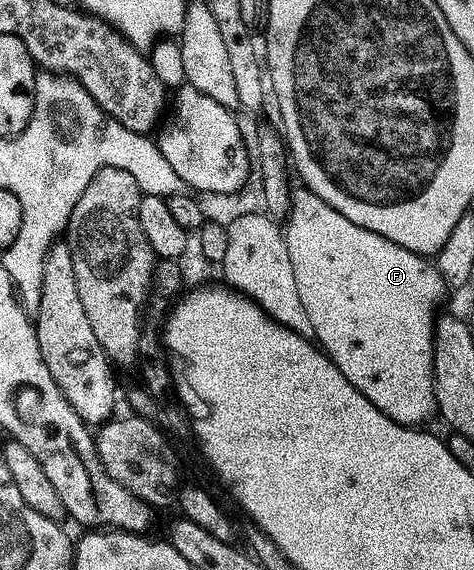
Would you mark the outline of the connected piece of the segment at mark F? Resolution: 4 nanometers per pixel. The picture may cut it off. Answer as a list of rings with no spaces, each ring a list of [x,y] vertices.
[[[306,188],[296,189],[292,193],[291,213],[285,222],[285,237],[289,248],[289,260],[293,260],[293,268],[297,276],[297,292],[301,292],[301,304],[305,304],[305,312],[309,312],[311,334],[323,353],[333,360],[333,364],[337,364],[337,368],[341,368],[345,380],[349,380],[349,384],[353,384],[353,388],[357,388],[357,392],[361,392],[361,396],[368,398],[381,413],[389,416],[389,420],[393,420],[397,424],[419,428],[427,424],[423,422],[429,421],[431,417],[434,419],[437,414],[435,403],[435,327],[437,325],[437,313],[435,314],[435,305],[442,300],[443,293],[448,293],[449,290],[447,283],[439,275],[438,269],[432,263],[430,266],[427,263],[430,261],[426,257],[409,252],[397,244],[393,244],[357,224],[353,224],[353,220],[345,220],[345,216],[341,216],[341,212],[329,208],[329,204],[325,204],[325,200],[321,200]]]

